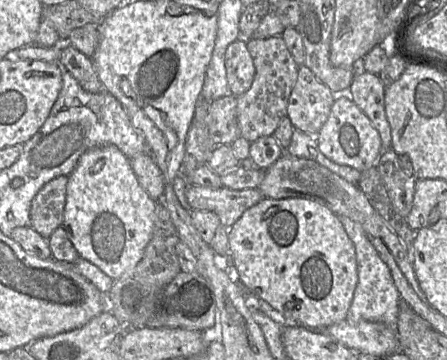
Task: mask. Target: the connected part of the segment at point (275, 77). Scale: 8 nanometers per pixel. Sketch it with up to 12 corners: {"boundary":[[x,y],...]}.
{"boundary":[[281,35],[249,38],[255,77],[237,97],[240,137],[274,135],[299,66]]}

